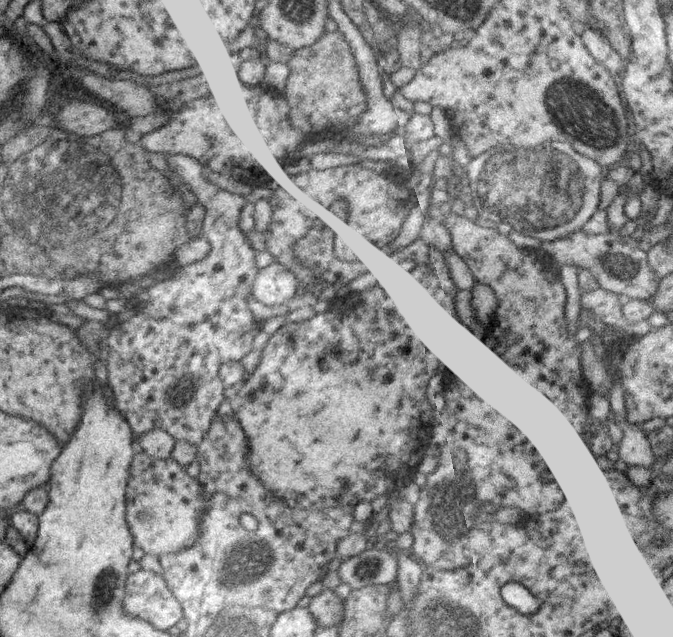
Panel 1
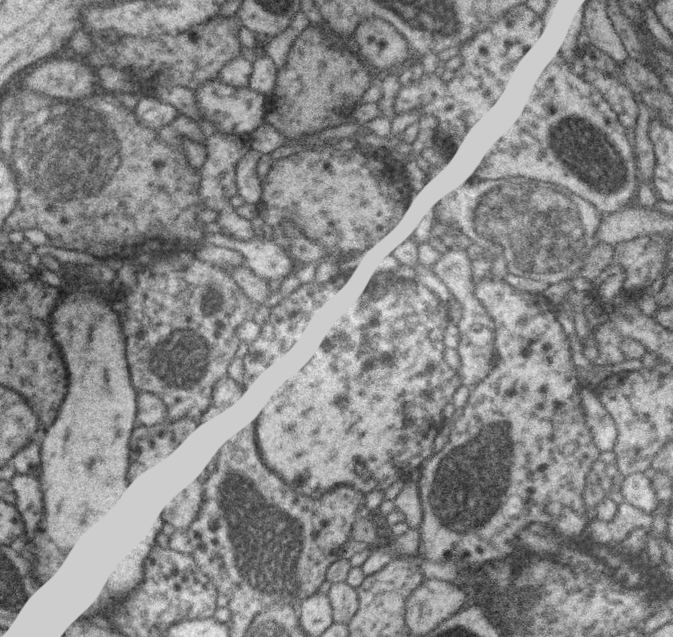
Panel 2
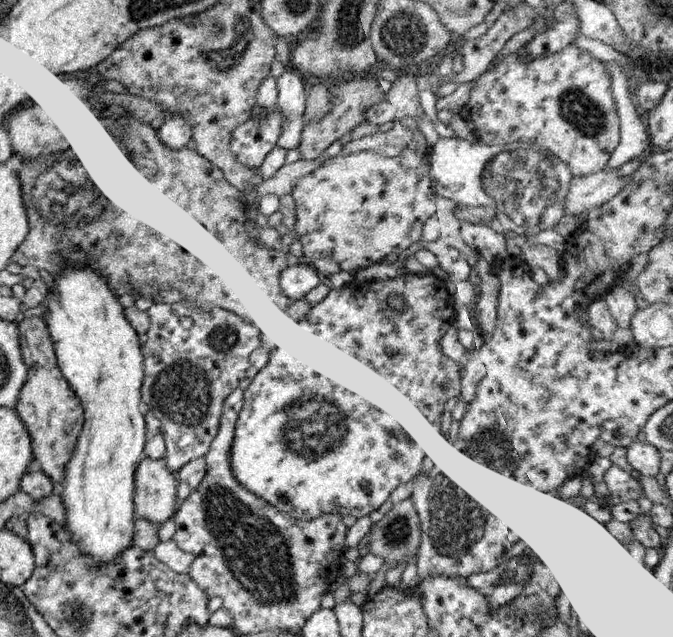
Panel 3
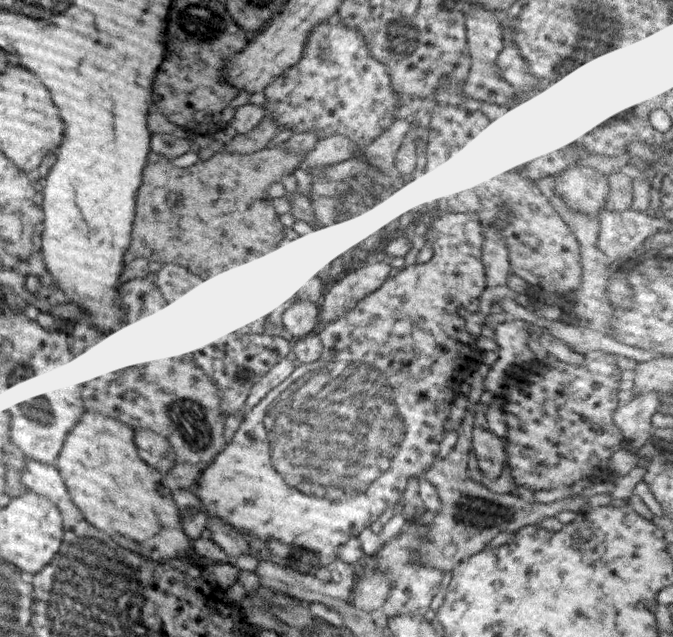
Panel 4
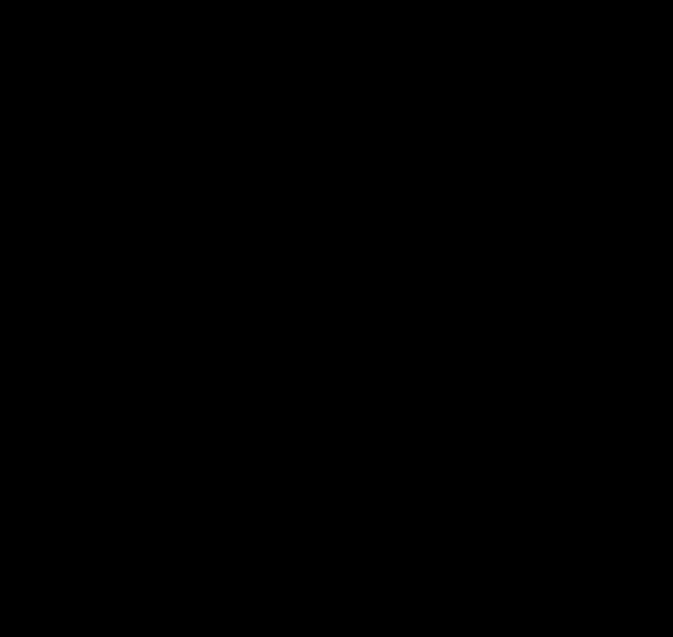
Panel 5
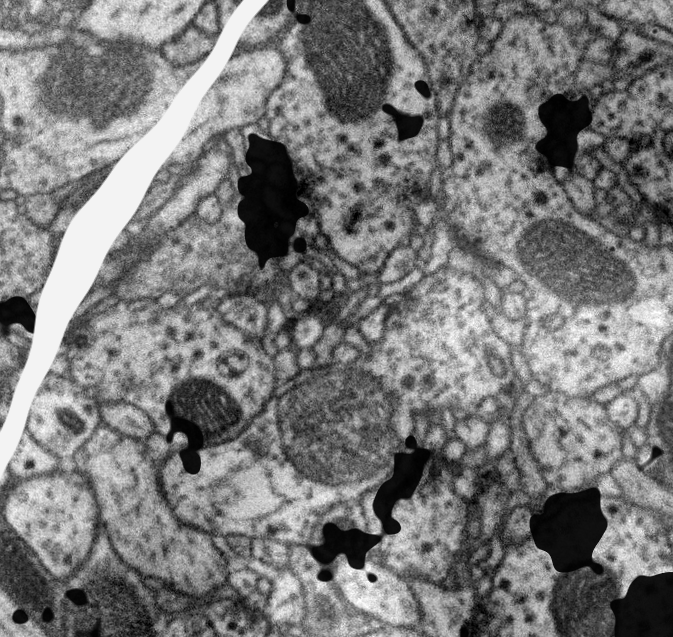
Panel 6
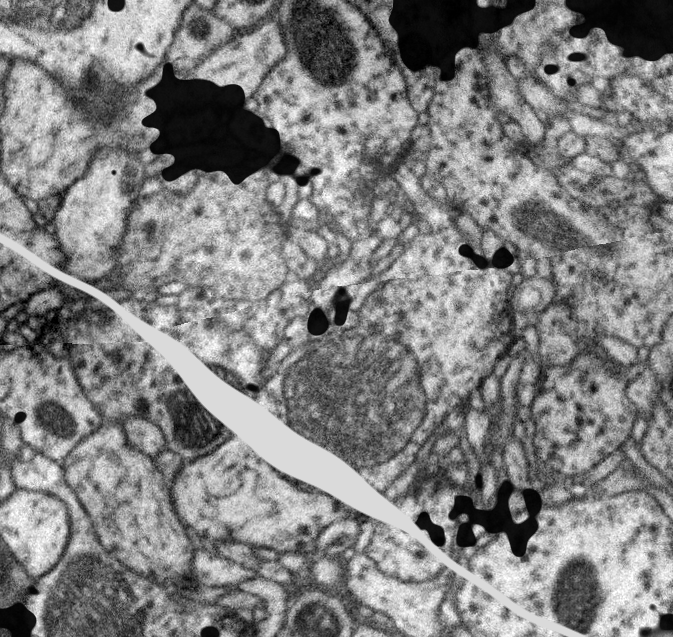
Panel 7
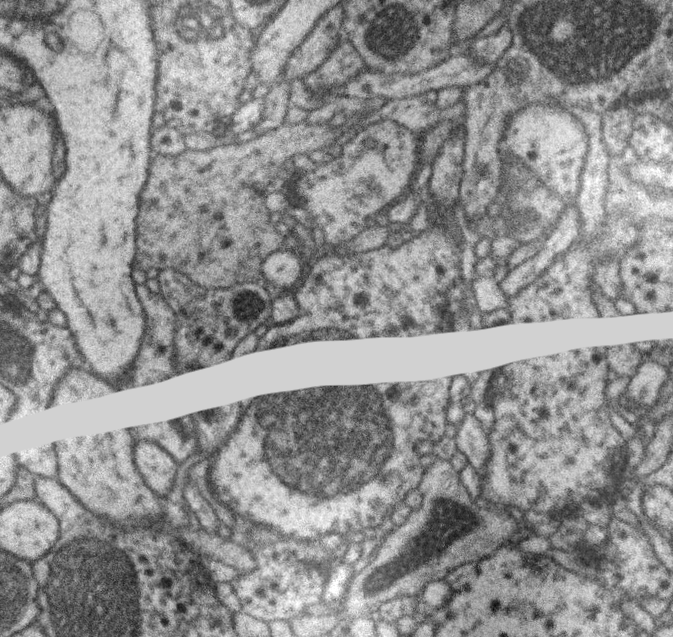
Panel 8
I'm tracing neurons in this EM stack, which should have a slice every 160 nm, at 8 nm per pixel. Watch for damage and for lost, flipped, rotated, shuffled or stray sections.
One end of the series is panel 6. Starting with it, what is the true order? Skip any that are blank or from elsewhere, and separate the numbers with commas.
6, 7, 4, 8, 3, 2, 1

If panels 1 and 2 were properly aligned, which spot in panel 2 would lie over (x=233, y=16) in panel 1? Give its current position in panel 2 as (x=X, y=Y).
(x=210, y=4)

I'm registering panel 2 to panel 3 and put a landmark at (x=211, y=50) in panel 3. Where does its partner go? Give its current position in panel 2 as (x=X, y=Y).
(x=185, y=44)

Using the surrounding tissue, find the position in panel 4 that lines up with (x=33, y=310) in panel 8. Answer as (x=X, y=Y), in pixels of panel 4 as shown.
(x=28, y=304)

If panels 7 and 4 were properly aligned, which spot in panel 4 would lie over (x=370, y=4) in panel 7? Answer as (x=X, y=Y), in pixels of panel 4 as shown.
(x=369, y=0)

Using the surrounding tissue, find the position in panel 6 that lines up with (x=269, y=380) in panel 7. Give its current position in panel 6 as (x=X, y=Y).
(x=253, y=402)

